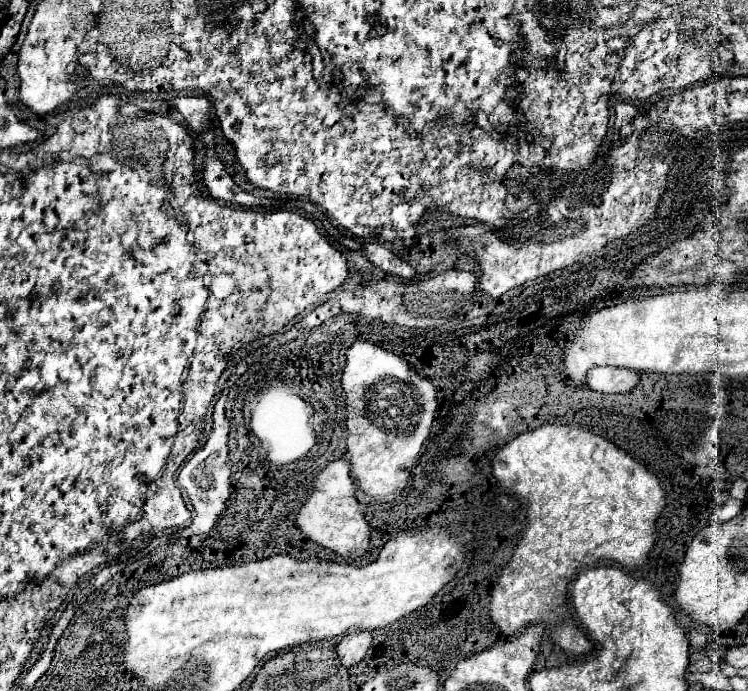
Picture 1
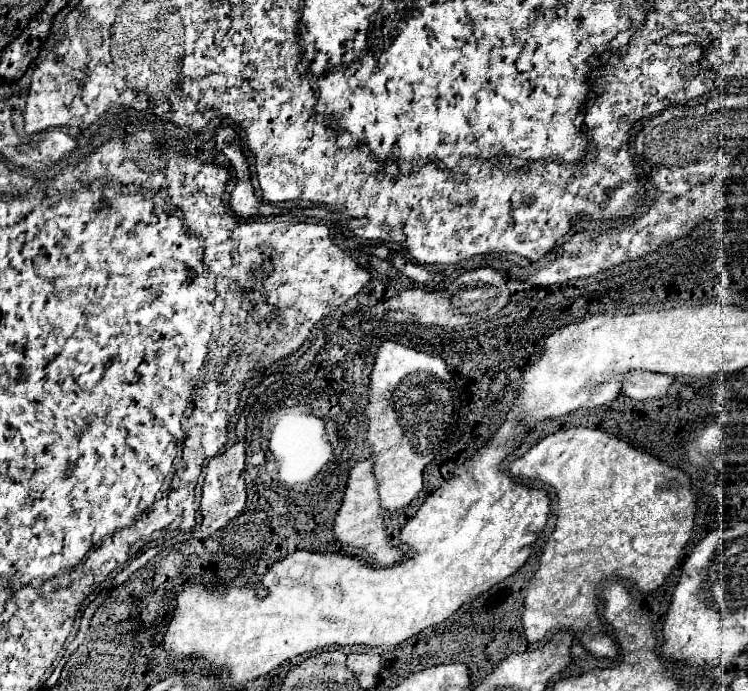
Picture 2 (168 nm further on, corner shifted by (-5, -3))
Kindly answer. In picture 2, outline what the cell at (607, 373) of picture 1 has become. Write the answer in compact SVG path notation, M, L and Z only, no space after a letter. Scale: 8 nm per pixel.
M631 371L625 375L623 381L623 395L645 401L645 399L661 399L667 395L667 389L677 377L649 373L649 371Z

